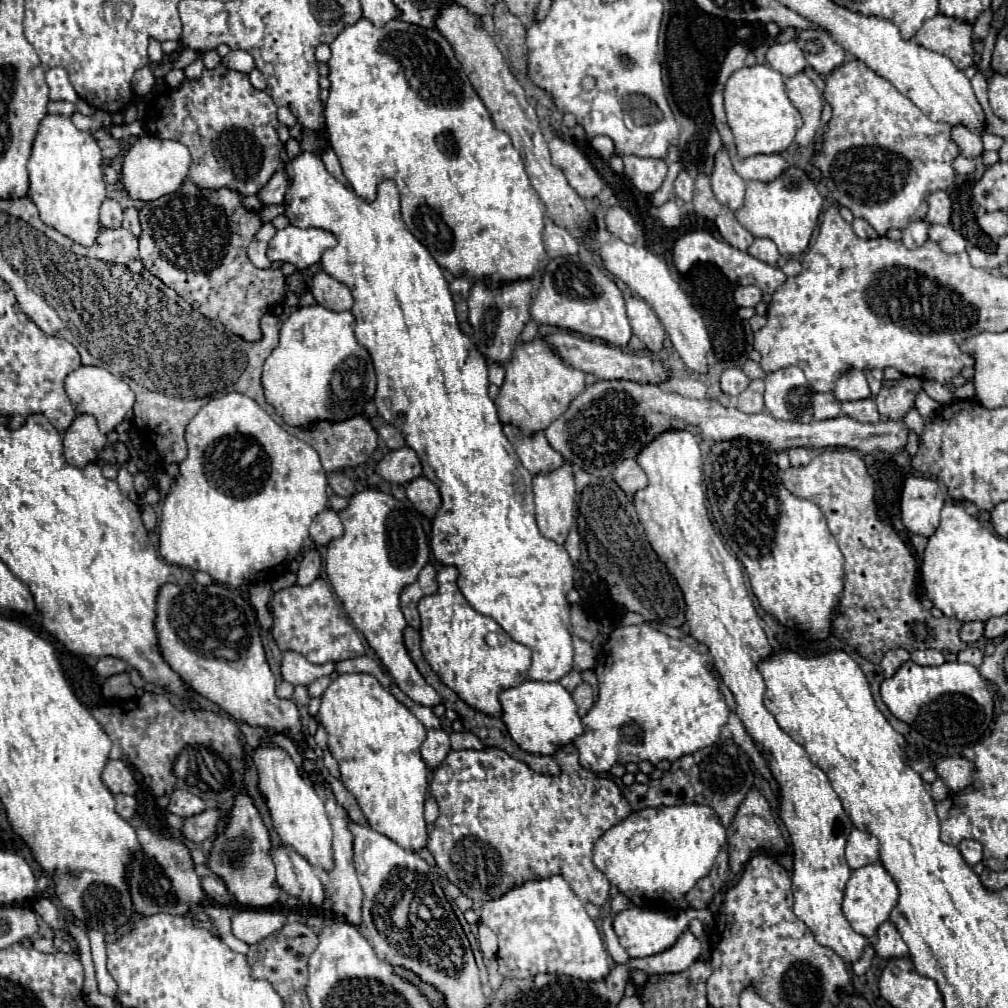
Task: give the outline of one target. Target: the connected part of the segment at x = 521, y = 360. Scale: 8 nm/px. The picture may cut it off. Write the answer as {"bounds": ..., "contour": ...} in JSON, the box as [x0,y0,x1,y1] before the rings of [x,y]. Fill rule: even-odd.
{"bounds":[496,340,584,434],"contour":[[[532,340],[518,344],[510,364],[506,368],[506,380],[496,398],[498,418],[502,424],[512,424],[522,430],[522,434],[534,434],[546,430],[554,418],[564,414],[570,402],[584,390],[584,372],[564,366],[564,362],[554,354],[554,350],[542,340]]]}

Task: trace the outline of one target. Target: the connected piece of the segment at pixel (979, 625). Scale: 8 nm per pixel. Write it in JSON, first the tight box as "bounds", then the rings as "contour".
{"bounds":[960,622,984,644],"contour":[[[966,622],[962,624],[960,628],[960,638],[966,642],[966,644],[974,644],[976,640],[982,638],[982,632],[984,632],[984,622]]]}

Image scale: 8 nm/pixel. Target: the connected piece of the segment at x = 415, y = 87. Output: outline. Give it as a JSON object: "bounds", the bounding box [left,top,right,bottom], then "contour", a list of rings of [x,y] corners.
{"bounds":[324,18,546,286],"contour":[[[362,18],[356,24],[346,26],[338,34],[338,38],[330,44],[330,50],[332,50],[332,58],[328,62],[328,66],[330,66],[328,78],[330,78],[332,86],[330,86],[330,96],[328,96],[326,110],[324,110],[328,142],[330,142],[330,148],[336,152],[336,156],[342,164],[344,176],[352,184],[354,192],[364,200],[374,200],[376,186],[384,180],[394,180],[400,190],[402,220],[404,220],[406,228],[414,234],[414,238],[418,238],[418,242],[422,242],[422,246],[426,246],[426,250],[434,256],[434,260],[440,264],[440,268],[450,270],[454,276],[470,278],[472,282],[482,280],[488,286],[502,286],[502,284],[510,284],[516,280],[534,278],[538,274],[540,262],[544,258],[542,230],[544,230],[546,208],[528,180],[520,152],[512,146],[512,140],[506,132],[496,130],[488,108],[484,106],[480,96],[474,92],[470,80],[462,74],[460,64],[454,58],[454,52],[452,52],[452,46],[448,44],[448,40],[434,28],[422,28],[416,24],[402,22],[402,20],[392,20],[386,26],[378,28],[370,20]]]}

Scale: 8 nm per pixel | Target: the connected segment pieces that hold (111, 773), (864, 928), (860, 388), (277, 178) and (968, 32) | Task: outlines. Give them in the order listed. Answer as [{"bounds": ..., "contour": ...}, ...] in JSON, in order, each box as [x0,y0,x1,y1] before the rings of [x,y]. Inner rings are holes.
[{"bounds":[102,760,138,794],"contour":[[[110,760],[102,772],[102,780],[112,794],[136,794],[138,784],[132,776],[132,770],[122,760]]]},{"bounds":[842,864,898,938],"contour":[[[870,864],[870,866],[862,866],[858,870],[852,870],[852,876],[844,890],[842,912],[858,934],[872,938],[876,934],[878,926],[888,920],[890,910],[896,906],[896,902],[898,902],[898,886],[892,880],[892,876],[886,872],[886,868],[882,864]]]},{"bounds":[834,370,870,402],"contour":[[[848,370],[846,374],[842,374],[842,378],[838,378],[836,382],[834,396],[840,402],[870,398],[870,386],[868,386],[866,374],[862,370]]]},{"bounds":[260,170,288,206],"contour":[[[278,170],[270,182],[260,190],[260,198],[264,202],[264,206],[270,206],[270,204],[282,204],[284,202],[284,196],[288,192],[288,174],[286,170]]]},{"bounds":[912,14,974,70],"contour":[[[938,14],[926,20],[912,40],[932,52],[948,56],[960,70],[964,70],[966,66],[974,66],[972,24],[968,22]]]}]

